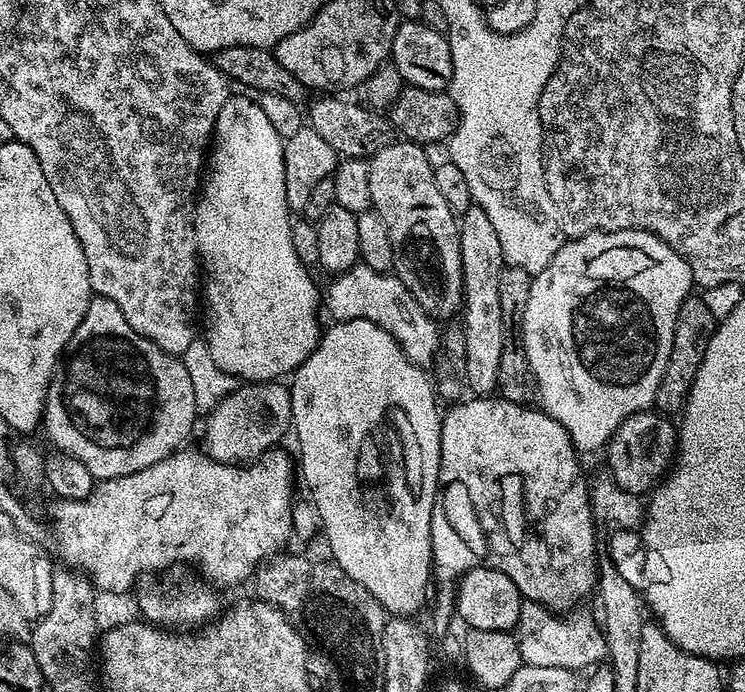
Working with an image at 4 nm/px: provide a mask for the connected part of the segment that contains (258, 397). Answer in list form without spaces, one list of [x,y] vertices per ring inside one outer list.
[[[244,382],[207,413],[203,451],[211,460],[237,466],[256,462],[292,428],[292,390],[284,382]]]

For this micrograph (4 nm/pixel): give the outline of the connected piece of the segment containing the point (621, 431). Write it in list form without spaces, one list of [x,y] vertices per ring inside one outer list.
[[[655,410],[636,412],[623,420],[618,430],[614,430],[614,434],[608,439],[606,472],[614,482],[618,482],[618,486],[622,486],[622,490],[643,497],[651,493],[661,477],[669,471],[676,454],[678,428],[673,421],[671,424],[668,420],[671,419],[667,415]]]

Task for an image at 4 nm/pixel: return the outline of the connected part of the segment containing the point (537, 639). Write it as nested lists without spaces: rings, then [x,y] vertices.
[[[523,601],[519,610],[519,622],[514,632],[523,663],[536,666],[562,667],[570,671],[578,668],[589,669],[607,657],[603,631],[599,625],[584,616],[572,618],[568,622],[554,618],[551,612],[539,601]]]

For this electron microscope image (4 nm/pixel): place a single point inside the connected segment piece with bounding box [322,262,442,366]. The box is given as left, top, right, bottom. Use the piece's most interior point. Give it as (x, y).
(359, 293)

